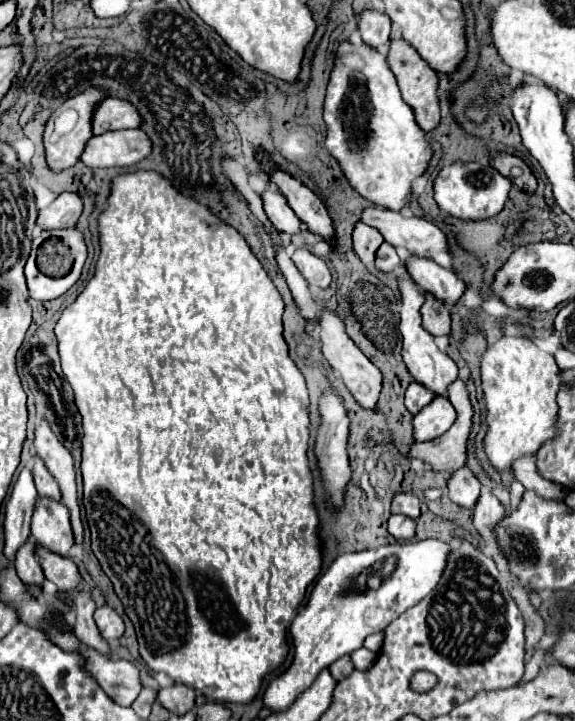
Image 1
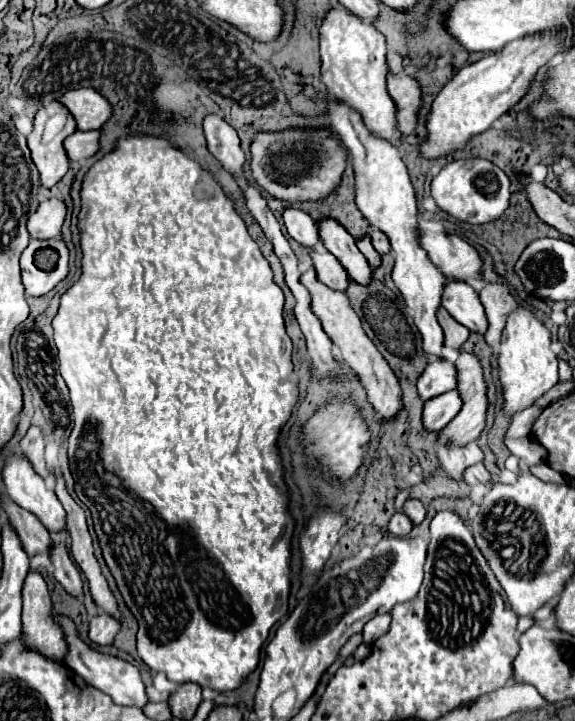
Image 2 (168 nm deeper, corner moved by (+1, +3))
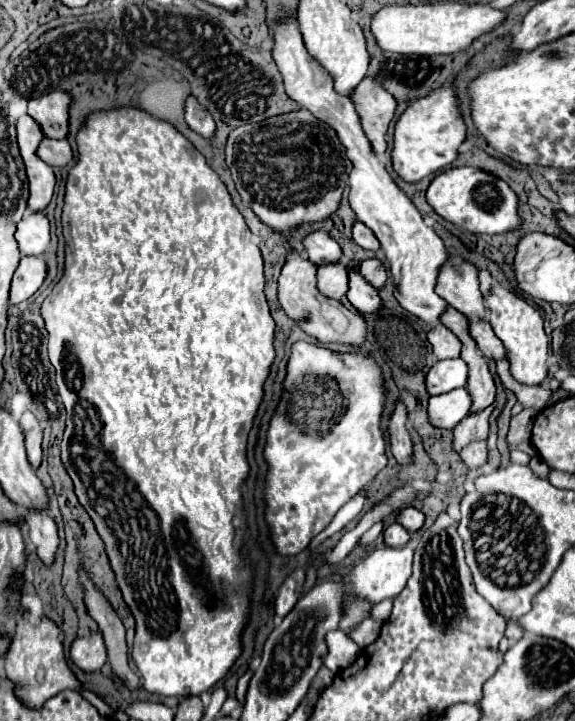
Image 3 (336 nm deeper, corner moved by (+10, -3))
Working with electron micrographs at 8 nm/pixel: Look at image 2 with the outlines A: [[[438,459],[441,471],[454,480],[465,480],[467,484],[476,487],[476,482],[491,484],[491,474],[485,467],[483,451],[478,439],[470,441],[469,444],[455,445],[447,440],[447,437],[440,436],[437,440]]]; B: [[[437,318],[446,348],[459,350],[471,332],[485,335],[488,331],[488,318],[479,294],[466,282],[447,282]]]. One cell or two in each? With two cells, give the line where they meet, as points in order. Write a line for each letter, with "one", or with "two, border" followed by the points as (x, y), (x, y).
A: two, border (481, 461), (479, 460), (468, 465), (463, 472), (463, 478)
B: two, border (442, 307), (457, 320), (471, 331)

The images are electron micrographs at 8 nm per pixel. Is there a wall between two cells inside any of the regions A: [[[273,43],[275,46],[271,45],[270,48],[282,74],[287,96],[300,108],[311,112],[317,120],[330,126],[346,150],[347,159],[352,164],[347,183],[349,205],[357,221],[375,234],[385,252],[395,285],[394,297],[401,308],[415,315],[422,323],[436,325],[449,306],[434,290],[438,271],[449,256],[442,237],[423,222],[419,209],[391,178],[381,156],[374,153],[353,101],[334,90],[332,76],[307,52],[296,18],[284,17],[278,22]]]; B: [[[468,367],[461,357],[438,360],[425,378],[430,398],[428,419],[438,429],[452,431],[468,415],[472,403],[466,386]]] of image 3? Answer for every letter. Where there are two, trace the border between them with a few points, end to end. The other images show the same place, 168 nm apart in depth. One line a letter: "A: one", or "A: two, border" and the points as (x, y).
A: one
B: two, border (464, 387), (457, 387), (444, 393), (430, 396)

